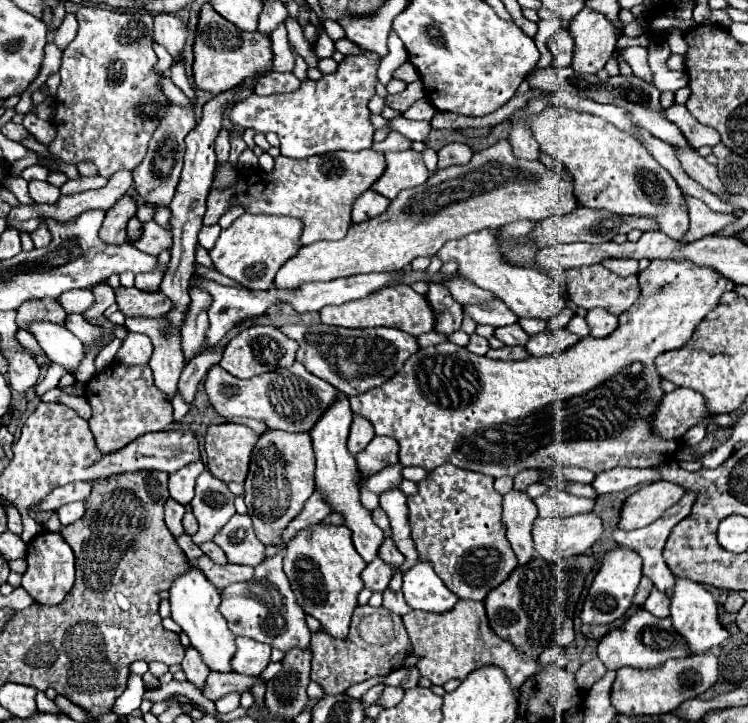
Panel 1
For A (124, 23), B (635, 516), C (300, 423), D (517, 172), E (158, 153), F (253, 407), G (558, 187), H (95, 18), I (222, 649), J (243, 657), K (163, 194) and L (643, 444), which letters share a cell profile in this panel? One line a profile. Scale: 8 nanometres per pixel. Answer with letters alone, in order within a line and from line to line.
A H
B
C F
D G
E K
I
J
L

